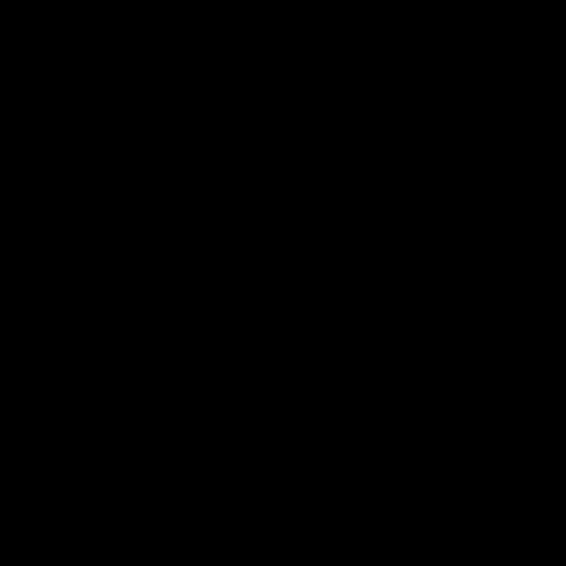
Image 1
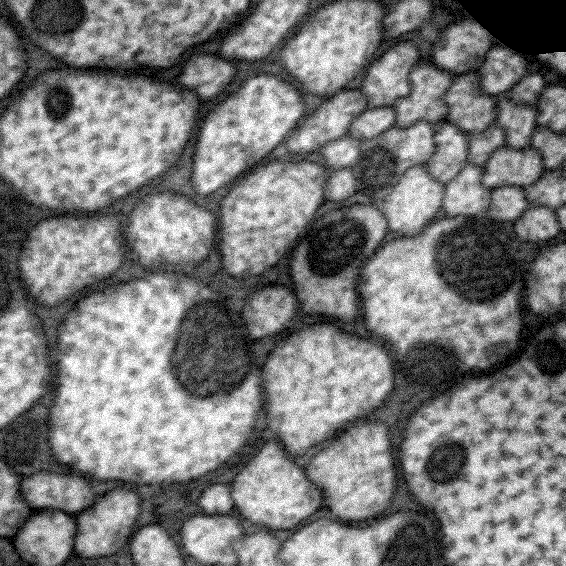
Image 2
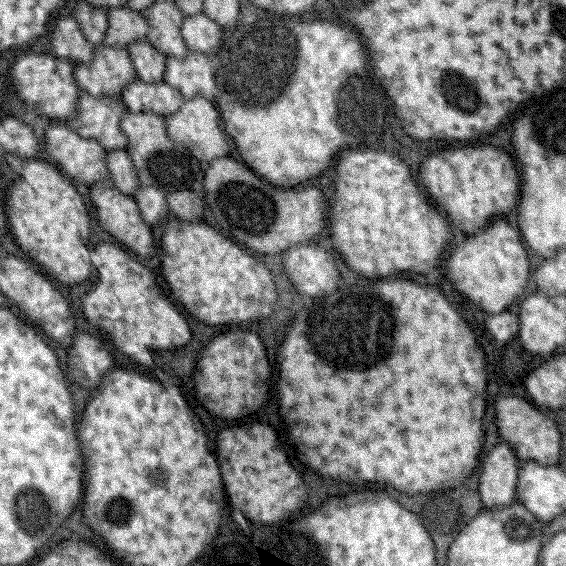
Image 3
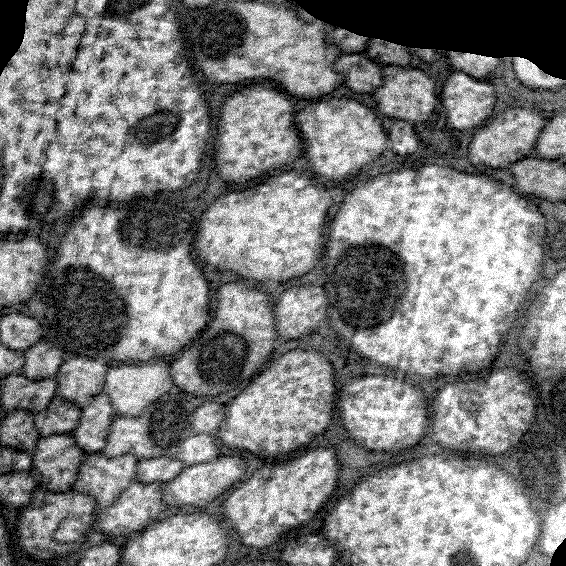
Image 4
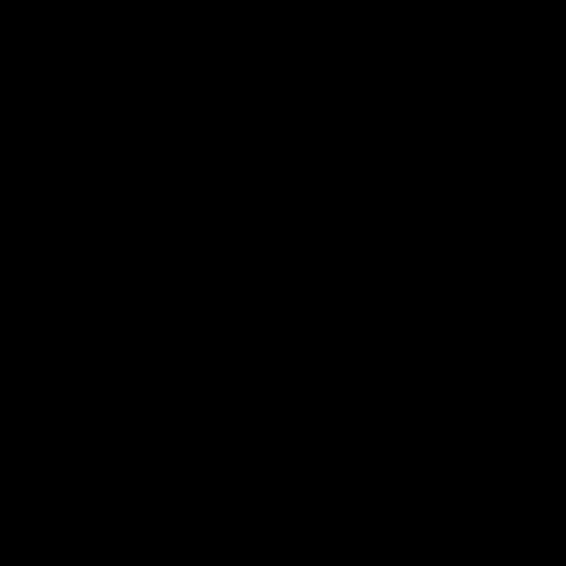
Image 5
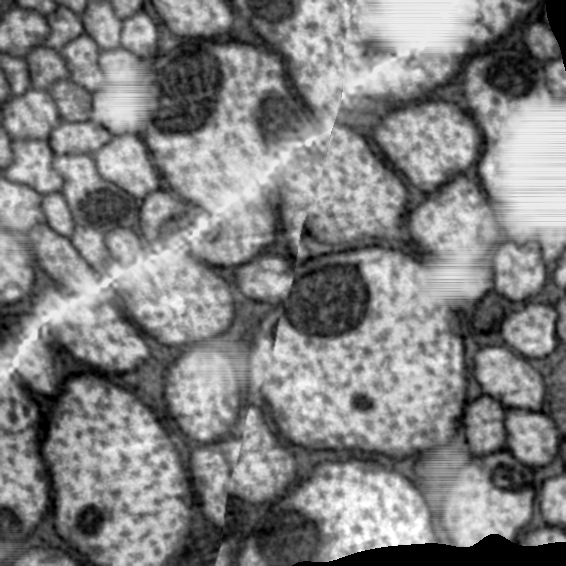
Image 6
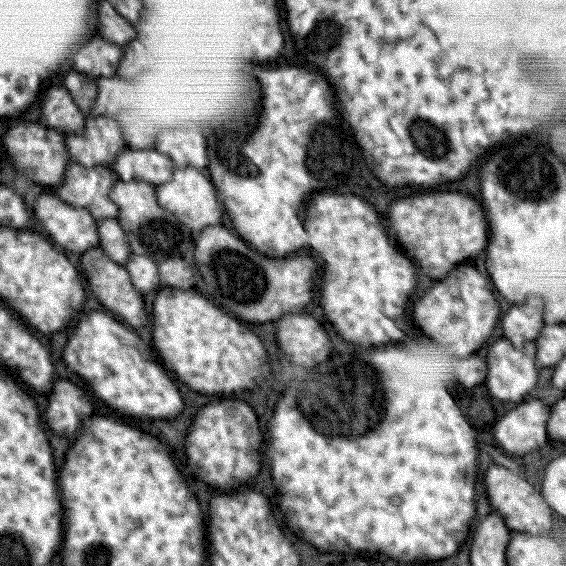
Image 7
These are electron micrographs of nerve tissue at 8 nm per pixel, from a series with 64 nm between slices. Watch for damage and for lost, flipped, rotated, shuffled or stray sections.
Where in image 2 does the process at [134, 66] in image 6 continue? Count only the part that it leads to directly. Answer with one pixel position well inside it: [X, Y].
[507, 203]

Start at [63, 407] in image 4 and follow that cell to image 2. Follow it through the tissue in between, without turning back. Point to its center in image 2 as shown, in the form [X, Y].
[481, 146]

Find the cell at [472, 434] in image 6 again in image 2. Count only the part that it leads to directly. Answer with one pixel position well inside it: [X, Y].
[67, 493]

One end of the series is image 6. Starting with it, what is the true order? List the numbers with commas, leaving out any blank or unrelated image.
6, 4, 3, 7, 2

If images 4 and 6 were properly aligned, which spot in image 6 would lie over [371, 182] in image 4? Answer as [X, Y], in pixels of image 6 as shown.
[422, 269]

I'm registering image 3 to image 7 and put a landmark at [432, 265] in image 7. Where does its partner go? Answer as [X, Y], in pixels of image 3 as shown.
[463, 221]

